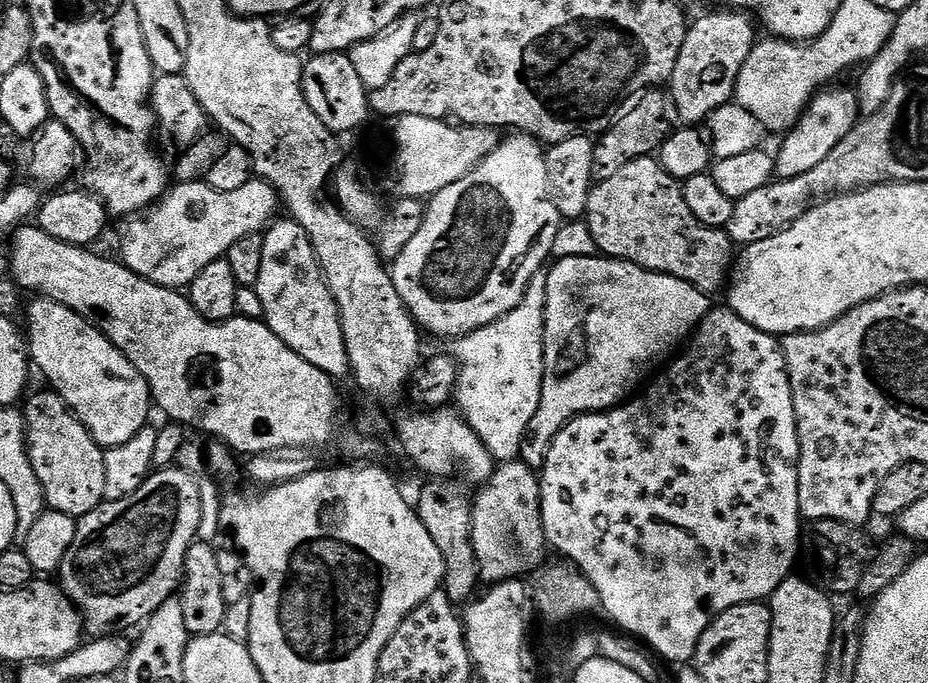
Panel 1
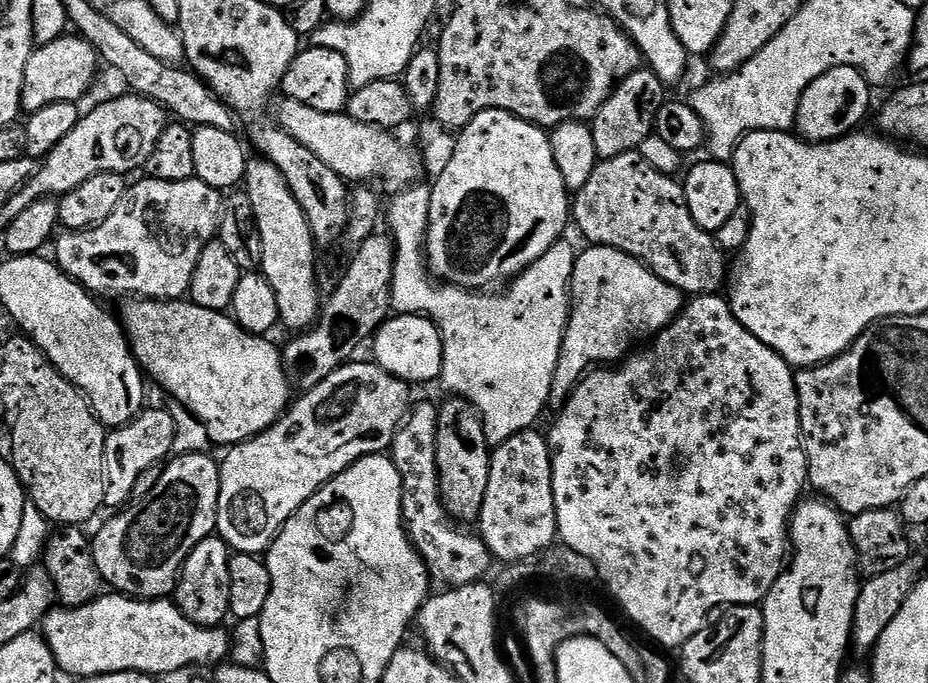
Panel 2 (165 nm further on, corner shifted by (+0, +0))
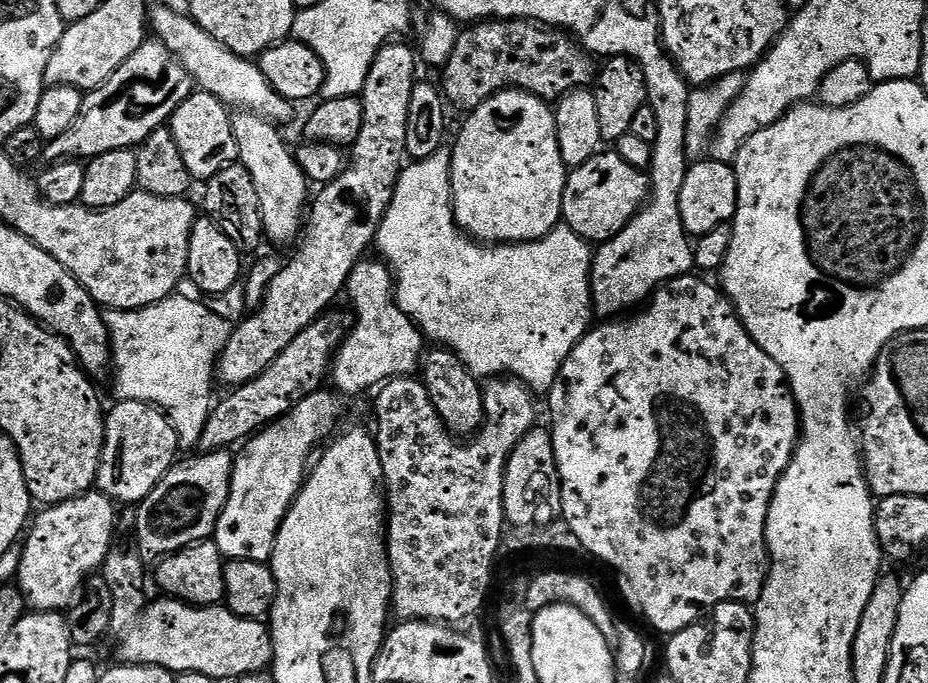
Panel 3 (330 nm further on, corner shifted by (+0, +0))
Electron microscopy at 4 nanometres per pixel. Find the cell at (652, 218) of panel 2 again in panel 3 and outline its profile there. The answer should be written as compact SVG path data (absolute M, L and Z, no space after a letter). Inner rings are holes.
M601 150L582 166L569 171L562 198L562 220L586 241L607 242L629 224L649 196L650 180L645 173L622 162L615 150Z

